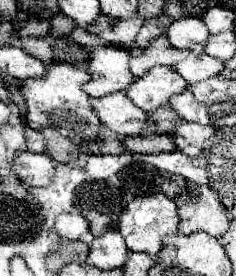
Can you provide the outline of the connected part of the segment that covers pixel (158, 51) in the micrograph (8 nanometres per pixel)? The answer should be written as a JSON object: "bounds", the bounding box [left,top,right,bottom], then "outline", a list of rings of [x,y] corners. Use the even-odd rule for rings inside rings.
{"bounds":[130,36,188,78],"outline":[[[166,36],[154,38],[154,42],[150,42],[150,46],[146,46],[146,50],[142,50],[140,56],[130,58],[130,72],[138,78],[156,64],[172,66],[174,62],[178,62],[178,60],[182,60],[186,56],[188,56],[188,50],[172,48],[170,42],[166,40]]]}

